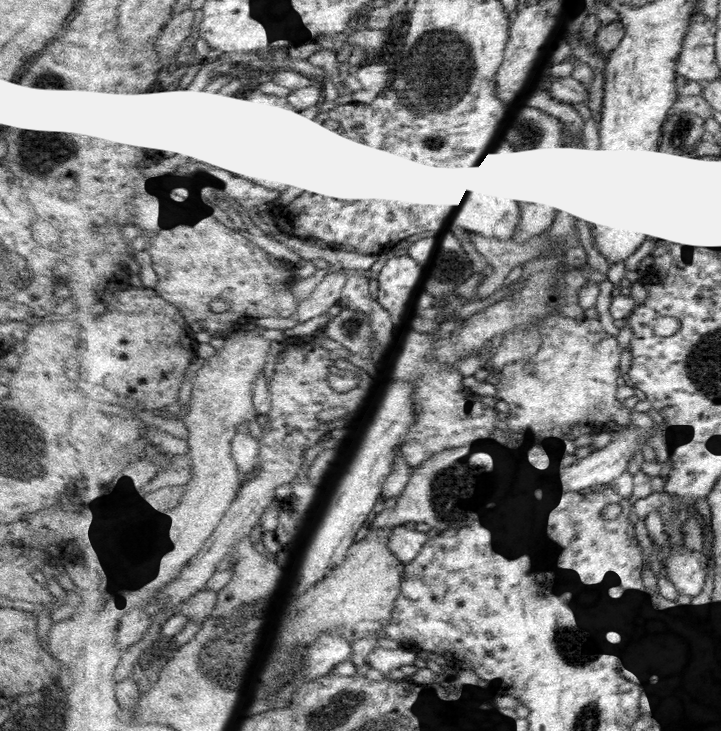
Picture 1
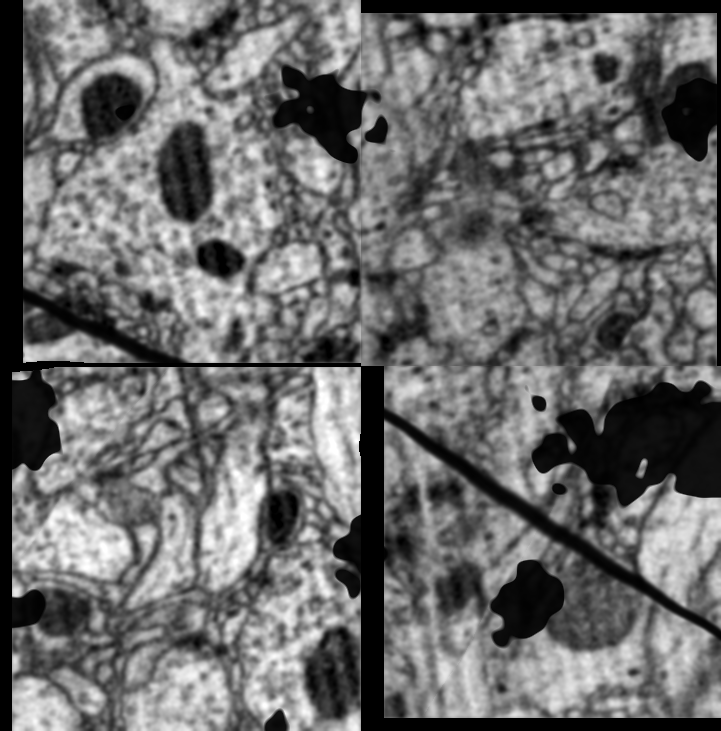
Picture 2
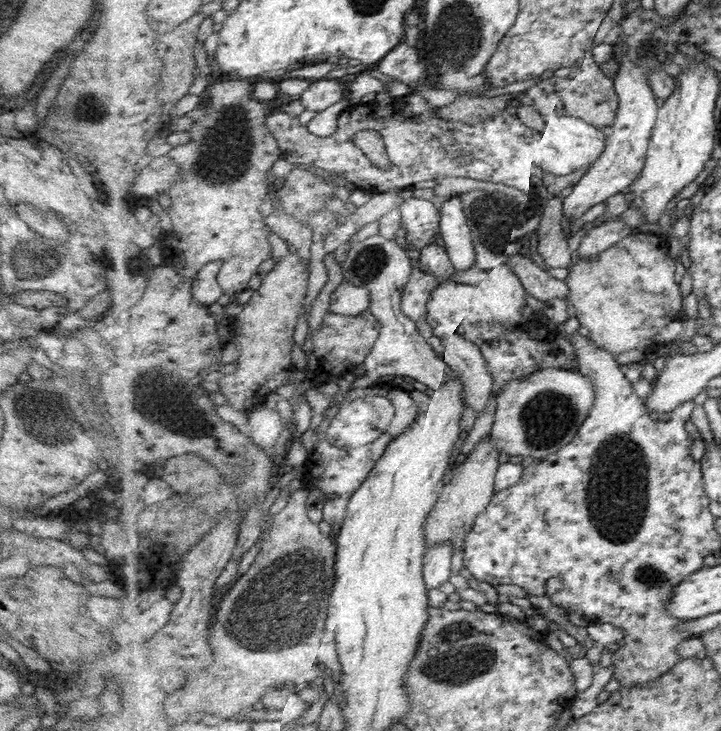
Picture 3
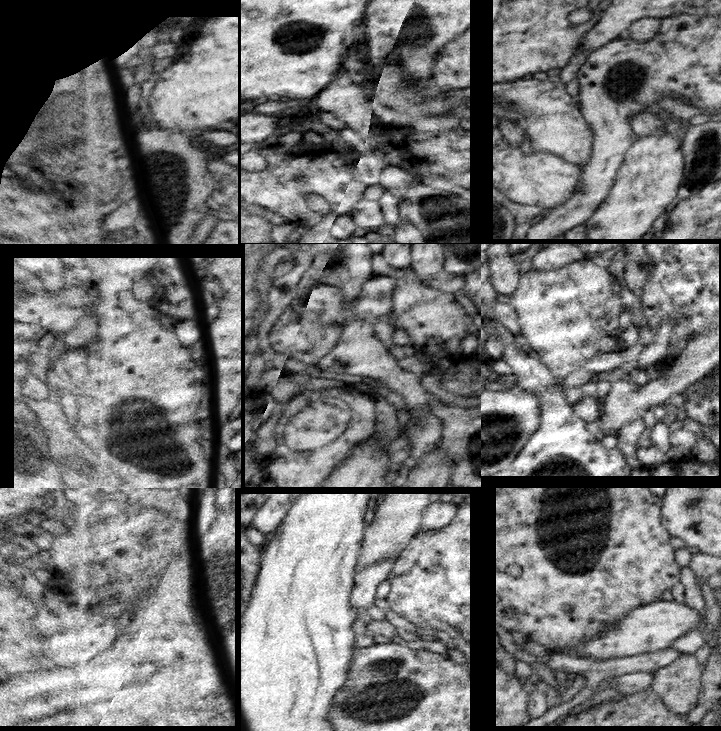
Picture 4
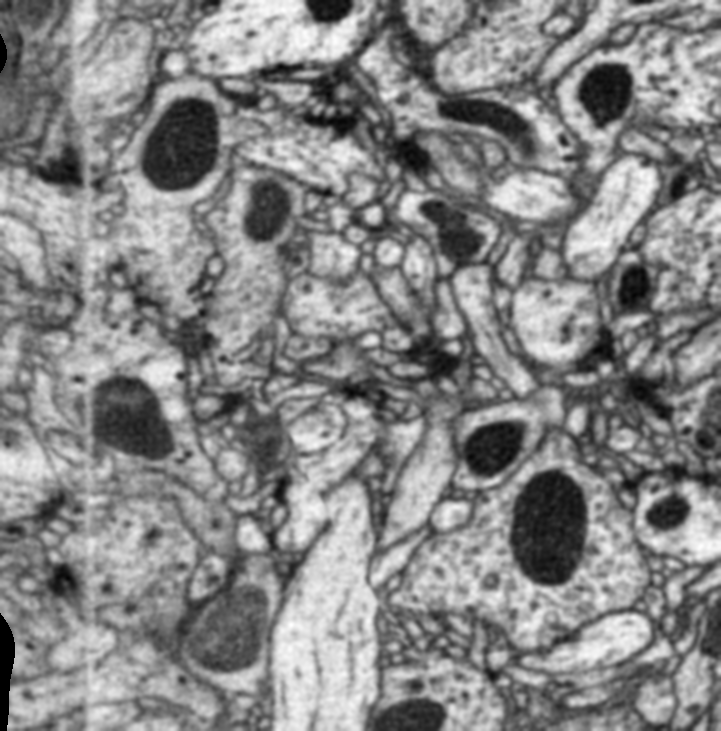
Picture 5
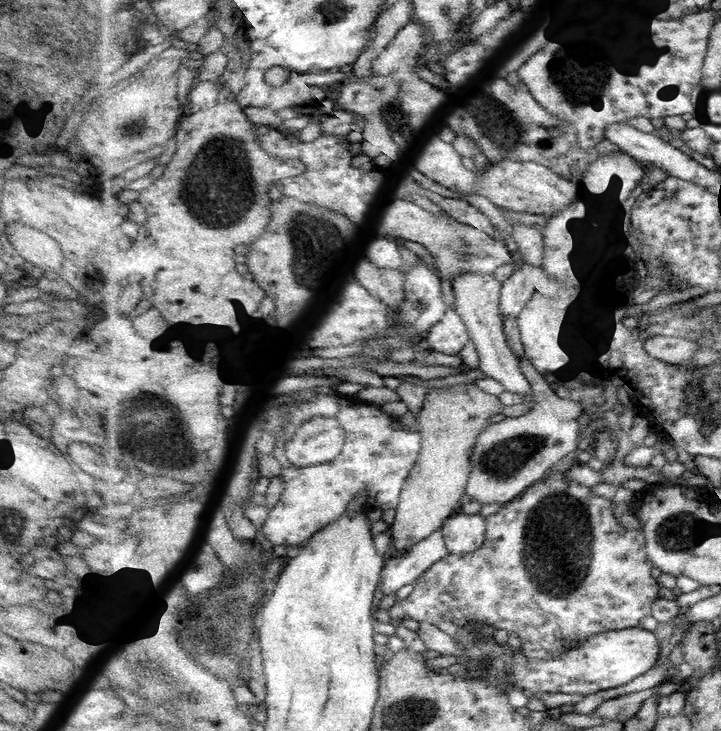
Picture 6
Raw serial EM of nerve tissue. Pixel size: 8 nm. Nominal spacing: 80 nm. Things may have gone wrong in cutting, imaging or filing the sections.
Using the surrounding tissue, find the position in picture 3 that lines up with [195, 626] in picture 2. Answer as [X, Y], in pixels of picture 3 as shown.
[647, 218]

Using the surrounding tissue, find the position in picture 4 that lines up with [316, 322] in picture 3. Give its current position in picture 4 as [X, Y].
[257, 357]

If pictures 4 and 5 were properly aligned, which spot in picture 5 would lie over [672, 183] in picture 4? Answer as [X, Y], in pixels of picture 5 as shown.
[650, 193]

